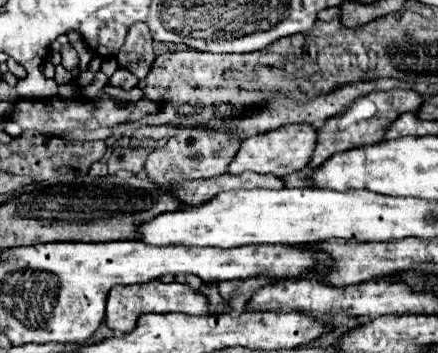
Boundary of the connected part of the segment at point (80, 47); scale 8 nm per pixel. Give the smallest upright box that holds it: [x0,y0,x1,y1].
[73,40,93,71]

